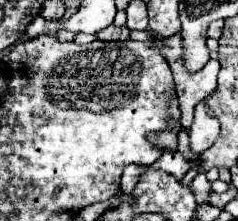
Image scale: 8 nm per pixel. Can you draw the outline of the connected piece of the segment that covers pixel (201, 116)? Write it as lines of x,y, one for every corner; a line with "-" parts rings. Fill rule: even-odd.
199,102
195,106
195,120
193,120
193,126
191,126
191,152
195,154
201,154
205,152
213,142
215,138
219,136
219,120
211,114
211,110

